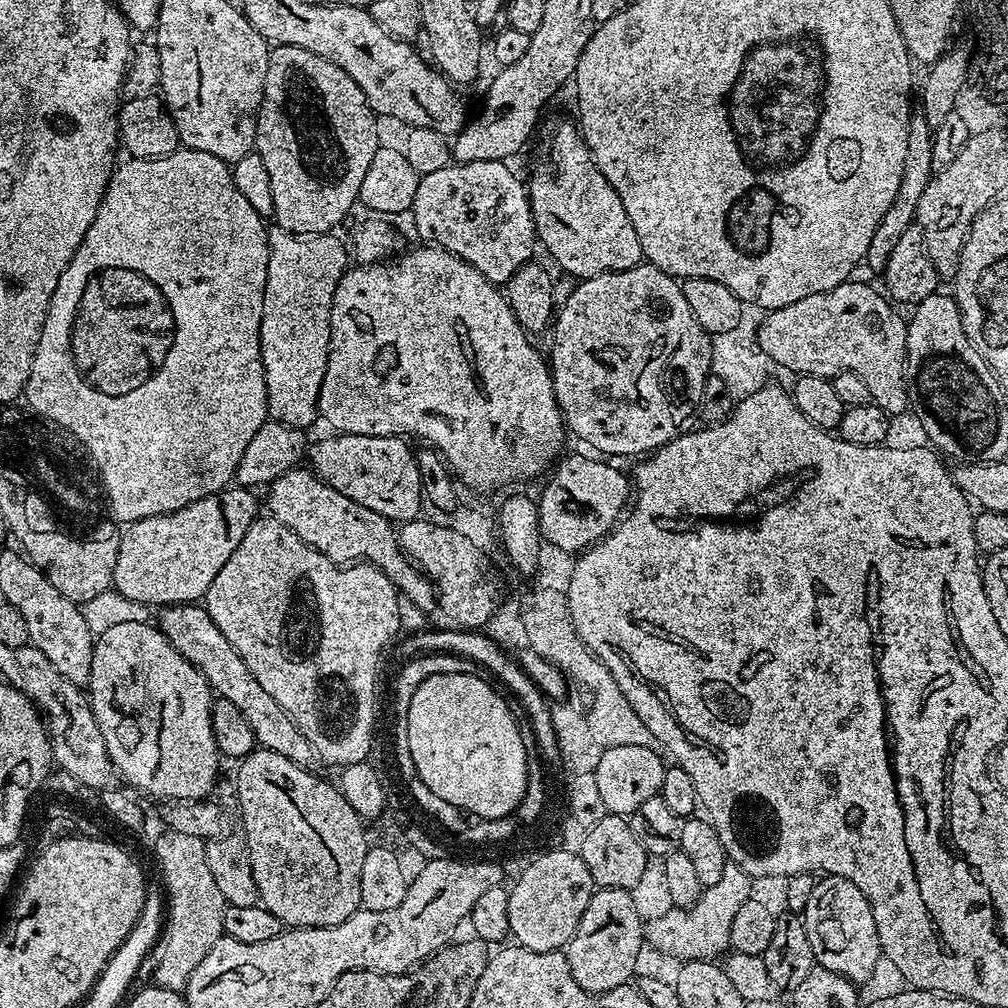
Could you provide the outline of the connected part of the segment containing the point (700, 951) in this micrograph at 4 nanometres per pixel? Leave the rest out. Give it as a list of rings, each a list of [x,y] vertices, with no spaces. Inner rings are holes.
[[[729,862],[726,870],[722,870],[722,880],[714,882],[714,886],[704,888],[700,899],[692,907],[673,906],[668,913],[651,921],[646,928],[647,943],[680,962],[685,960],[715,961],[723,957],[730,948],[728,943],[730,922],[734,922],[734,914],[738,914],[742,902],[746,902],[753,895],[752,884],[754,884],[753,877],[743,872],[738,865]]]

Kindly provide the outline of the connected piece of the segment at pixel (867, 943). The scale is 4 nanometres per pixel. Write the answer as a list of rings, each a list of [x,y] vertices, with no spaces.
[[[821,875],[810,894],[810,902],[806,902],[802,915],[806,926],[806,938],[810,938],[810,950],[814,950],[814,958],[819,967],[834,970],[834,974],[842,974],[857,986],[863,986],[875,974],[880,960],[882,964],[878,926],[874,926],[874,914],[870,910],[868,896],[862,894],[862,890],[854,886],[854,882],[841,876]]]

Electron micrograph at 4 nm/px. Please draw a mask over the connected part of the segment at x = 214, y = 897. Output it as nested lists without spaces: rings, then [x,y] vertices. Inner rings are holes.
[[[164,830],[154,844],[154,852],[164,876],[166,921],[150,954],[154,960],[153,983],[183,993],[194,967],[202,962],[224,930],[225,902],[206,863],[206,842],[192,834]]]

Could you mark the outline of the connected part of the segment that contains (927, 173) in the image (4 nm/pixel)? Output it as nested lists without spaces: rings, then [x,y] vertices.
[[[909,115],[908,133],[906,134],[906,164],[902,166],[902,182],[898,182],[898,194],[894,194],[894,202],[890,202],[890,210],[880,213],[878,230],[872,231],[870,242],[866,245],[866,264],[876,270],[883,270],[894,246],[898,243],[898,238],[902,238],[902,234],[906,234],[906,230],[915,225],[918,198],[922,198],[922,193],[925,192],[926,186],[932,181],[934,175],[932,166],[933,131],[923,115]]]

